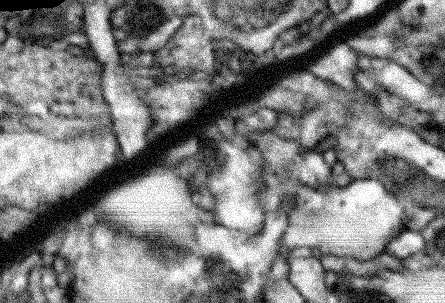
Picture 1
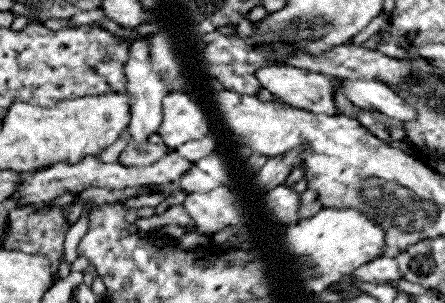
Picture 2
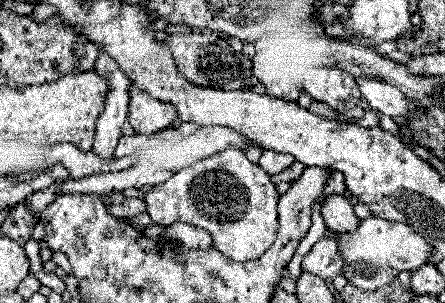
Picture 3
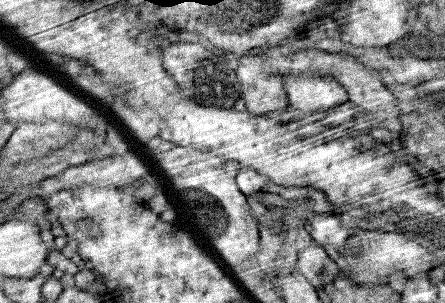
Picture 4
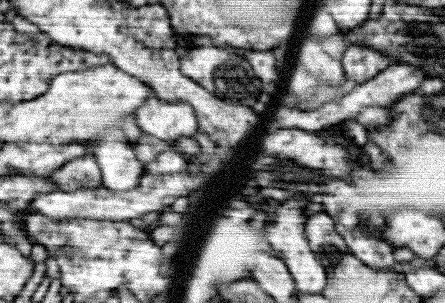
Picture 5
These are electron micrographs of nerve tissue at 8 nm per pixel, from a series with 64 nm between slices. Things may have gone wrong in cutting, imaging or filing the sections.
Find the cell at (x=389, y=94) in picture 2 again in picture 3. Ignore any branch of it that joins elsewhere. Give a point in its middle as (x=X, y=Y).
(x=388, y=100)

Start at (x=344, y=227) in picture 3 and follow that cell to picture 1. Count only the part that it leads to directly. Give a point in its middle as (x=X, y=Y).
(x=310, y=168)

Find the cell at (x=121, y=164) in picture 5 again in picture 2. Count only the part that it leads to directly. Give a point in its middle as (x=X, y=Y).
(x=148, y=95)

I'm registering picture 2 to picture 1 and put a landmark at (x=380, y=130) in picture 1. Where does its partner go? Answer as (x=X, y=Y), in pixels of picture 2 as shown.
(x=365, y=154)

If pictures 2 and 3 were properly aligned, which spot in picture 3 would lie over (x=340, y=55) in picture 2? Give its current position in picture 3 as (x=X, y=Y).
(x=374, y=64)

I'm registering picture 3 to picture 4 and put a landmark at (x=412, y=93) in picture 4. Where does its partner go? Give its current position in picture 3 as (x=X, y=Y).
(x=418, y=88)

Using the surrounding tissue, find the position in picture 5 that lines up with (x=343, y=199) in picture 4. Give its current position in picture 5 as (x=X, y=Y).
(x=316, y=182)

